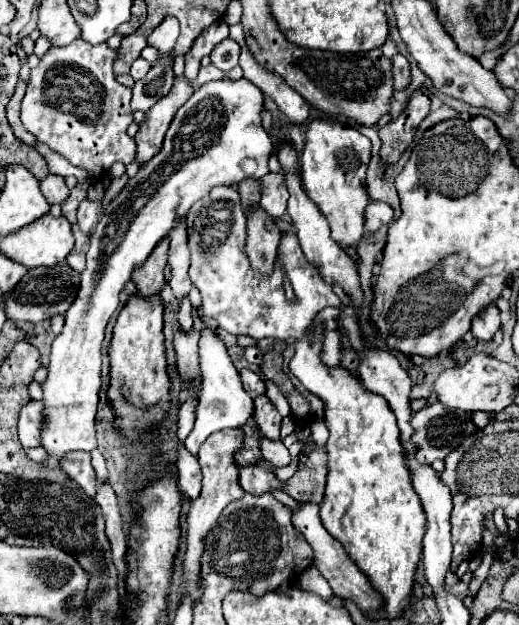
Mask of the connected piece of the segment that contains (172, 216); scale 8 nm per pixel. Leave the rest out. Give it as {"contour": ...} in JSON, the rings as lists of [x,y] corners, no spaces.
{"contour":[[[244,77],[238,81],[220,79],[202,85],[176,111],[160,153],[144,163],[106,205],[104,217],[90,235],[82,283],[72,307],[66,311],[64,329],[52,343],[48,377],[42,383],[46,405],[42,445],[50,453],[44,467],[60,467],[60,459],[68,451],[78,449],[90,453],[96,449],[96,407],[102,367],[100,347],[108,319],[120,303],[118,295],[130,281],[132,271],[148,259],[154,247],[178,225],[178,219],[186,217],[188,209],[208,195],[212,187],[234,185],[246,177],[260,179],[268,173],[272,141],[260,123],[262,109],[262,91]]]}

